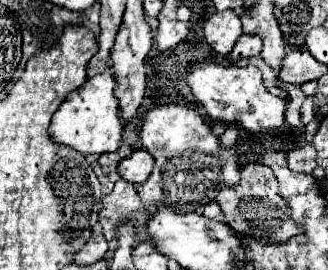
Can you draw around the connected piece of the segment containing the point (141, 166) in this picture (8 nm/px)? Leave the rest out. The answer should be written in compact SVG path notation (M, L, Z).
M139 149L139 151L133 151L131 157L127 157L119 163L117 173L125 181L137 185L137 183L147 181L147 177L151 175L151 169L153 169L153 157L145 149Z

